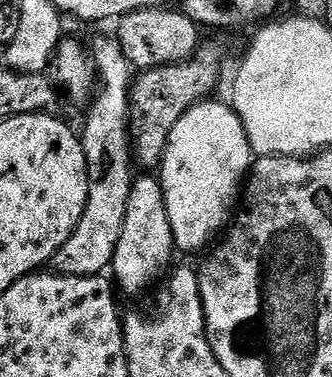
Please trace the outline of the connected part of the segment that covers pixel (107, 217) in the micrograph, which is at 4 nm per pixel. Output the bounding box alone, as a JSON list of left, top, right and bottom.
[52,36,136,276]

